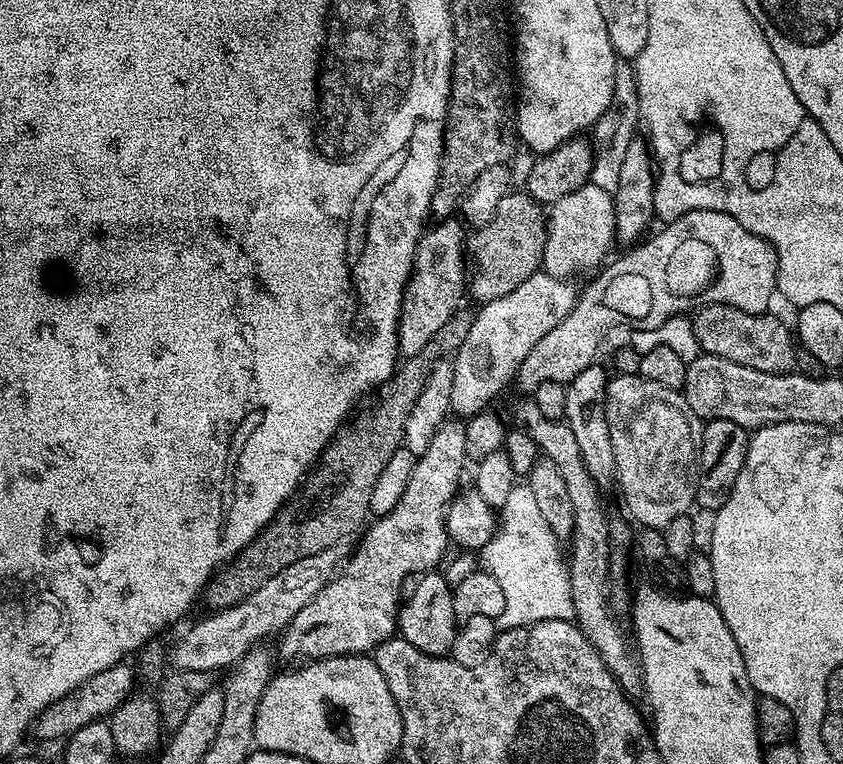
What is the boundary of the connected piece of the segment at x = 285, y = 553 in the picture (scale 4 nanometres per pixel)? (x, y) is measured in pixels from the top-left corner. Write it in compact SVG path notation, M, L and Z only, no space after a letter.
M467 304L456 308L449 321L434 334L434 337L430 338L430 341L426 342L426 346L418 350L417 354L405 357L391 378L380 384L380 387L375 389L375 392L351 415L351 418L340 426L332 436L331 442L324 448L323 454L305 475L296 493L276 511L275 518L252 539L252 543L247 544L233 560L229 560L209 580L202 593L202 600L209 604L209 609L229 608L242 602L247 596L254 594L254 590L258 590L262 582L286 570L286 566L291 566L293 562L298 562L302 558L310 558L310 554L322 554L322 550L330 550L343 545L342 542L347 536L354 535L355 537L365 527L370 516L368 507L370 494L374 490L374 482L378 482L378 474L382 474L387 462L390 462L391 455L396 449L403 447L406 421L414 408L414 403L418 400L418 395L425 386L426 378L433 372L433 366L438 361L455 355L462 343L466 342L476 313L477 311L473 307L472 309L468 307Z

